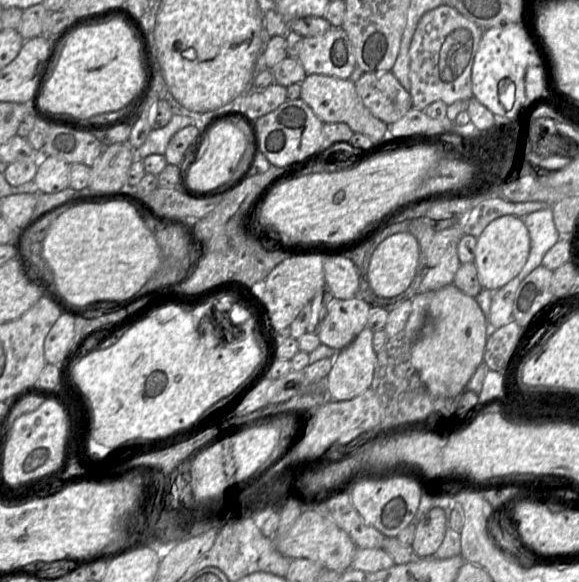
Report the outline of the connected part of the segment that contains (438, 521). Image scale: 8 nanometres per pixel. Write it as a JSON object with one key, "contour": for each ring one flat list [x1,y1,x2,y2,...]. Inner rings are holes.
{"contour":[[440,507,431,509,416,523,412,549,420,558,432,557,442,544,447,528,446,512]]}

